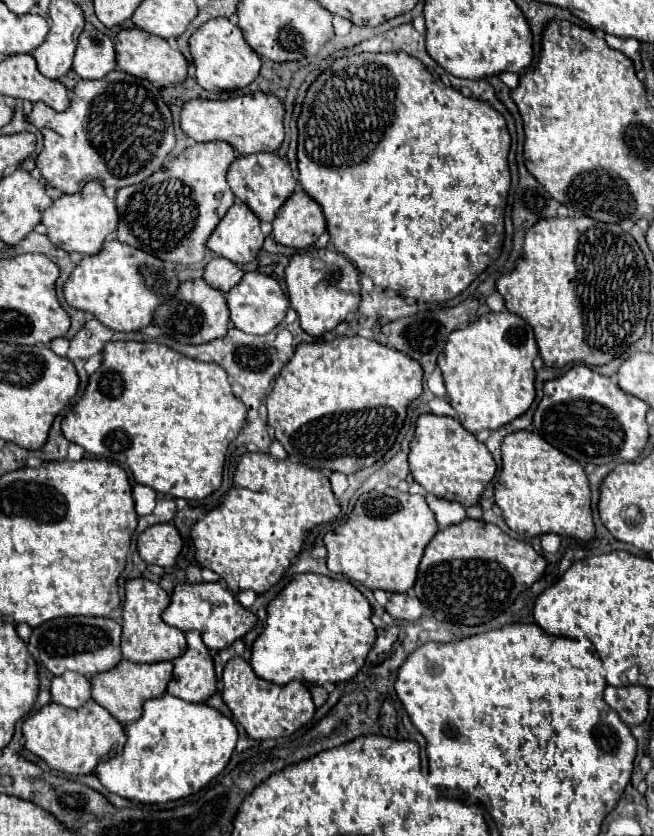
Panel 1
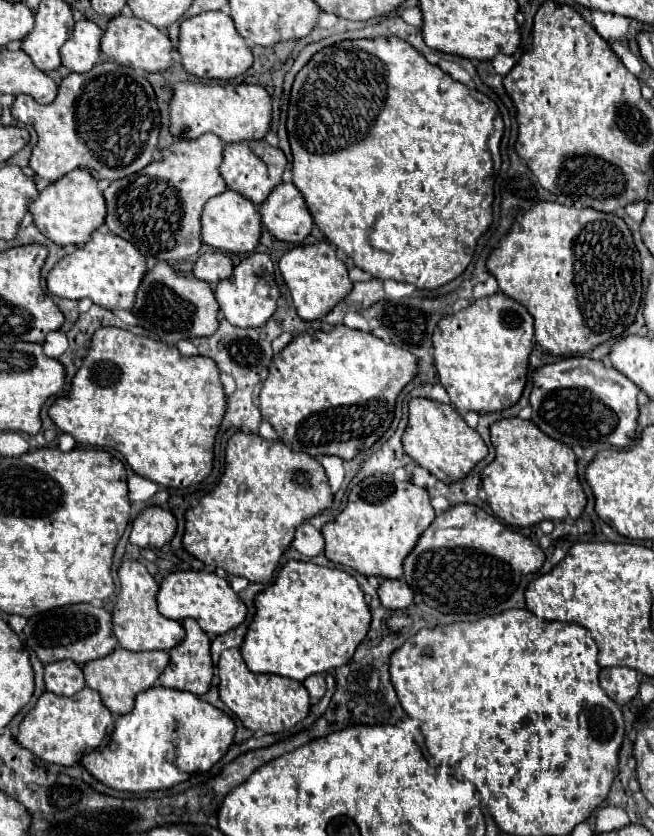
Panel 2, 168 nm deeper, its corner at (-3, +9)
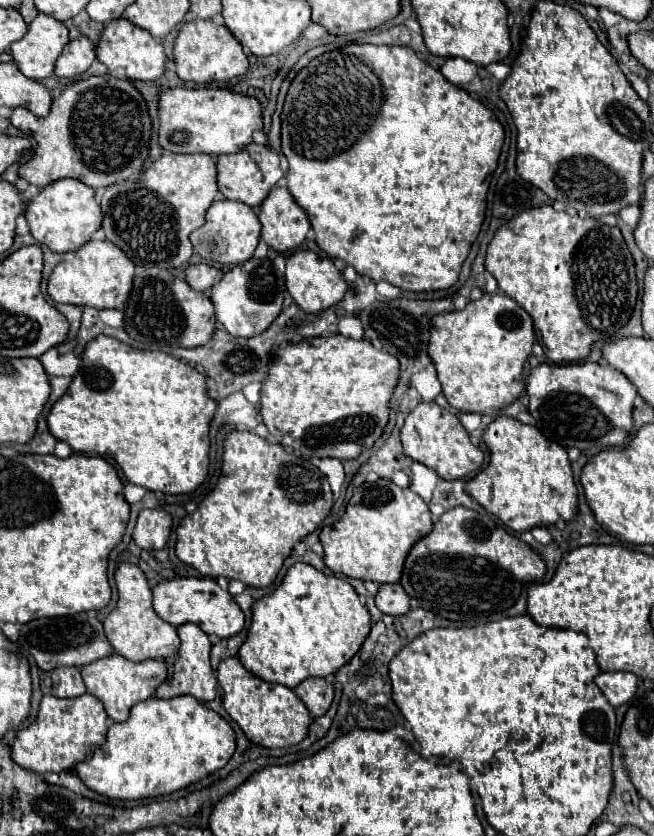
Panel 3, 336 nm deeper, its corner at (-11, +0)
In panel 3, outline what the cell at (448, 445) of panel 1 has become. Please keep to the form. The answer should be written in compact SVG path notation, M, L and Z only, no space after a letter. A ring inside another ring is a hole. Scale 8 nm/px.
M435 401L419 403L407 415L405 425L401 427L401 443L403 443L405 455L409 455L413 461L419 461L431 467L445 481L461 479L465 475L479 471L485 459L485 453L471 443L469 433L465 431L461 421L451 411L439 407Z

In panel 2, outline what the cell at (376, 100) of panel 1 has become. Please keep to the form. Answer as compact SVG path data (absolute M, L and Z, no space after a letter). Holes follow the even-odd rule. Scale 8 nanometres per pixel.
M371 38L371 40L343 40L313 54L313 58L297 72L291 86L287 108L287 136L291 144L291 174L293 184L303 194L313 222L321 228L323 236L341 248L357 268L371 272L375 278L391 278L409 282L417 288L435 290L457 278L473 258L477 238L489 228L493 218L493 176L495 166L501 164L499 144L503 136L503 120L493 100L483 92L471 90L455 82L439 66L433 66L413 46L401 38Z

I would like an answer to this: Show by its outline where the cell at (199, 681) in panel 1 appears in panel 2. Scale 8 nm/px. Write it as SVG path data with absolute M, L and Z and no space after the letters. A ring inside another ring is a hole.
M187 618L181 622L183 630L185 630L185 638L181 644L177 644L175 648L169 650L169 664L165 666L163 674L159 676L159 684L167 686L167 688L175 688L175 690L187 690L195 696L203 696L209 686L211 686L211 678L213 678L213 662L211 662L211 654L209 654L209 636L197 626L197 622L193 622L193 618Z

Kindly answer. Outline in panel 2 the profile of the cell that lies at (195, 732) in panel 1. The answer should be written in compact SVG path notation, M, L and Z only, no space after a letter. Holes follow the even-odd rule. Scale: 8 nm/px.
M153 686L135 696L135 706L129 714L117 716L111 742L99 750L83 754L81 764L95 780L113 790L121 792L163 790L187 780L189 774L193 772L207 772L217 760L225 756L225 752L233 744L233 736L235 736L235 722L219 708L211 706L209 702L203 702L191 692Z

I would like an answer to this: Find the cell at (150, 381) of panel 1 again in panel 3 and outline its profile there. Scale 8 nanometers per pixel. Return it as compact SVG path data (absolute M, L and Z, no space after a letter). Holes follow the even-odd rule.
M115 337L89 341L81 361L69 391L53 405L47 417L51 435L69 443L77 453L113 457L131 483L149 491L171 495L195 491L209 471L209 425L217 411L217 401L207 393L207 375L163 351L135 349Z

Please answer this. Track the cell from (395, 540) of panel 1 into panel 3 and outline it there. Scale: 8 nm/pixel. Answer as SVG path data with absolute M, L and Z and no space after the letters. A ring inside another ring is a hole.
M387 479L375 485L361 485L355 489L345 515L337 523L323 527L319 533L325 549L323 561L331 571L347 577L377 583L399 583L411 547L429 535L431 529L433 521L429 505L411 489L401 489Z

